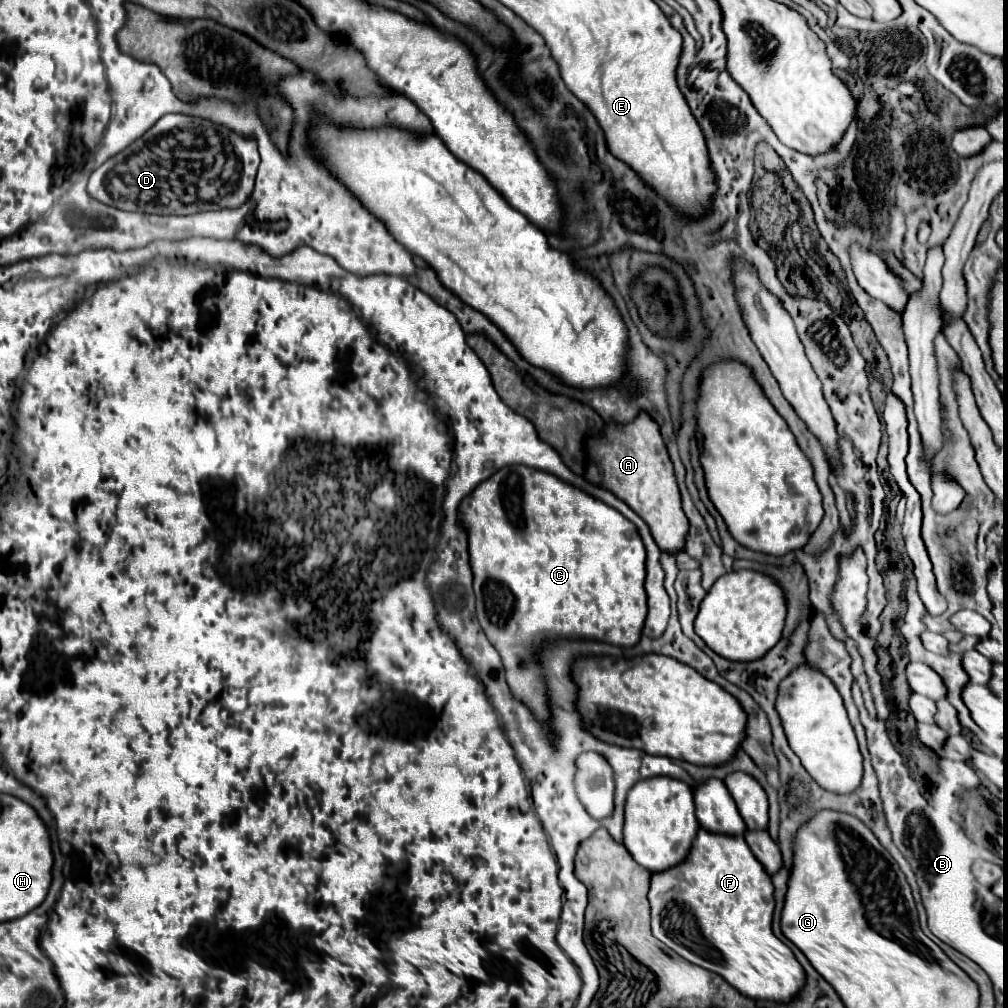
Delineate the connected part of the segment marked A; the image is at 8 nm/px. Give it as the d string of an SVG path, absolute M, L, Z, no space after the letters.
M641 414L633 424L615 426L605 424L605 436L585 442L587 446L587 478L597 480L599 486L613 492L619 500L631 506L649 526L657 546L675 556L685 548L689 520L681 508L681 494L673 470L673 462L659 434L659 426Z

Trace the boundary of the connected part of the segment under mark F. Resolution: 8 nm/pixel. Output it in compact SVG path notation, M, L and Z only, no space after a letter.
M701 828L683 864L651 876L649 902L653 936L691 964L719 974L747 998L789 1002L795 998L795 990L803 986L803 966L799 966L793 952L771 930L775 910L773 892L769 874L751 854L745 838L723 838L719 834L707 834Z

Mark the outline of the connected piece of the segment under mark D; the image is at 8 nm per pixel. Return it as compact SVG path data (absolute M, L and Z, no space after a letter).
M167 114L137 138L125 152L111 156L89 178L87 192L103 204L121 210L139 210L151 214L195 214L201 210L241 206L253 192L253 182L259 166L259 150L253 138L241 138L235 130L219 126L209 118L189 114Z

